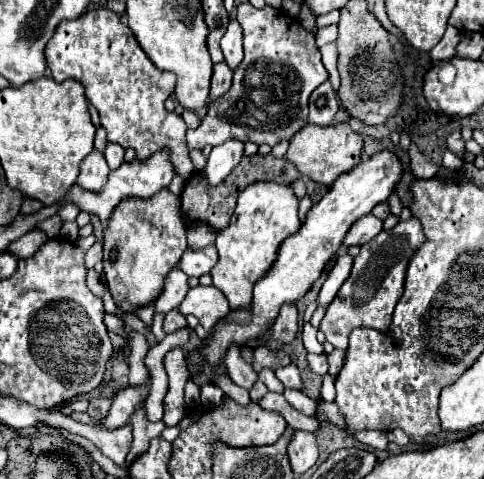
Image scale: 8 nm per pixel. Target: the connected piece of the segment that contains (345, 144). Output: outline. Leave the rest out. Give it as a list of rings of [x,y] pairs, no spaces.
[[[306,124],[304,130],[296,132],[290,138],[290,148],[286,158],[298,168],[298,172],[314,182],[330,186],[340,174],[350,172],[356,164],[360,164],[360,154],[364,148],[364,138],[350,128],[350,124],[334,124],[334,126],[316,126]]]

